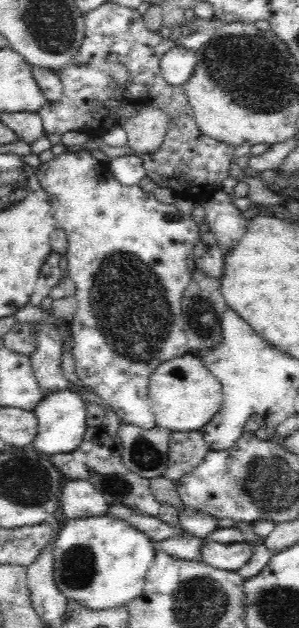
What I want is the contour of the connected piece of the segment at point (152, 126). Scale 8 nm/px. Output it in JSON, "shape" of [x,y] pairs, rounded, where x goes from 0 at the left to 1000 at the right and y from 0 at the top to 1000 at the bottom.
{"shape":[[[515,172],[468,174],[411,201],[435,245],[468,250],[478,245],[522,242],[542,229],[562,197],[569,186],[555,180]]]}

